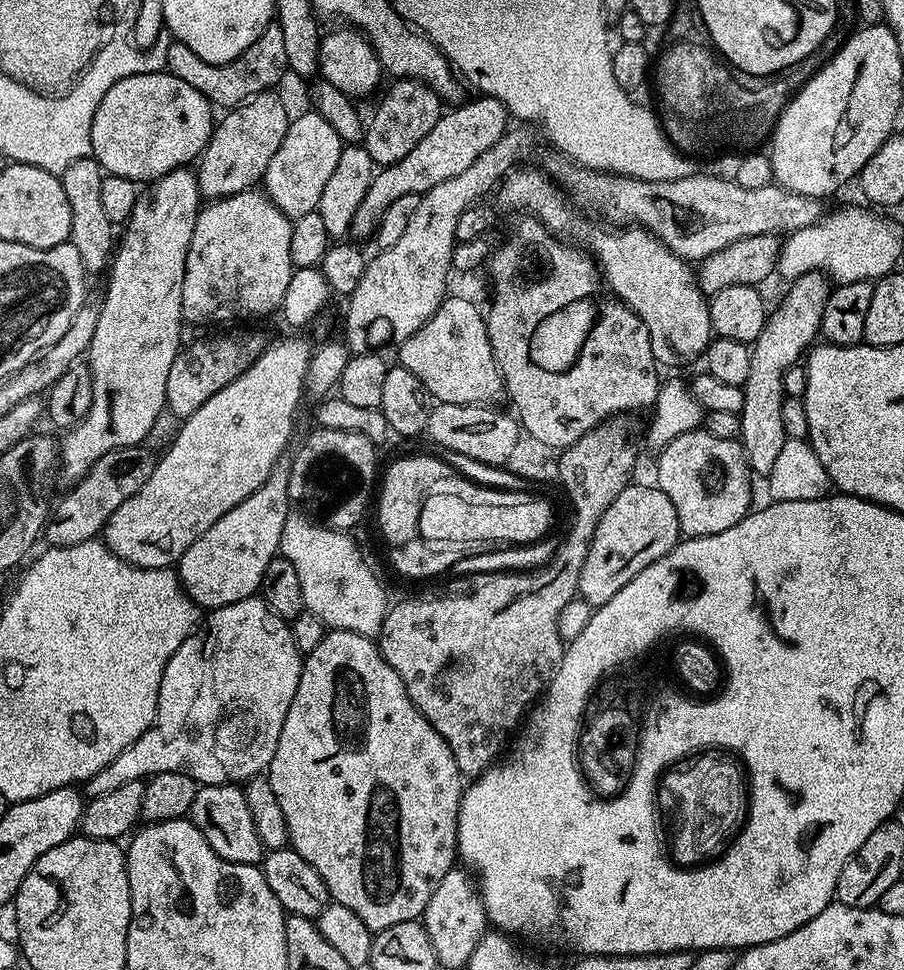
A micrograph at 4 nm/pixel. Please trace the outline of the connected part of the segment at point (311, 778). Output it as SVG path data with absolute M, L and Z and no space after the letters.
M332 630L314 646L314 650L303 657L301 677L298 678L297 693L290 702L286 713L282 732L278 737L277 749L273 760L269 762L266 775L270 786L274 786L274 795L278 798L278 806L282 806L282 815L286 818L288 843L318 872L325 883L329 897L335 903L346 906L366 922L372 933L386 930L386 926L398 926L398 922L420 920L426 906L430 902L430 894L438 890L438 882L446 878L446 874L457 863L456 827L458 826L458 810L460 798L464 794L465 785L460 784L462 773L458 770L458 762L454 762L454 754L450 746L430 726L430 722L414 706L402 678L386 662L380 653L379 643L373 637L363 636L351 630Z

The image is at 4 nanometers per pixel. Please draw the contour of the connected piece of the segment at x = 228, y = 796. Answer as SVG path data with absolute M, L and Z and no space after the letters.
M235 783L197 787L190 819L222 859L235 864L254 865L259 865L264 859L266 849L258 838L258 830L254 830L254 818L250 818L250 806L244 797L243 787Z

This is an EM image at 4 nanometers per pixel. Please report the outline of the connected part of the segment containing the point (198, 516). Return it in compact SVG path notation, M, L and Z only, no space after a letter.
M288 338L276 346L269 345L256 361L234 382L218 390L209 400L202 402L194 414L179 425L174 439L165 450L164 457L156 460L150 478L137 492L104 523L102 539L108 548L128 564L139 568L171 569L234 506L254 494L274 470L274 462L289 447L292 427L296 424L296 410L303 399L304 378L308 359L313 349L296 338Z

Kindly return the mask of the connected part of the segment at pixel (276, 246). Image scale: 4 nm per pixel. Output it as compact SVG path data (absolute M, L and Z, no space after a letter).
M248 188L233 196L222 196L211 202L205 203L196 213L196 225L194 226L194 238L190 238L190 250L186 254L186 274L182 278L182 310L181 317L192 324L228 324L231 320L256 320L259 316L268 316L281 307L286 295L286 288L290 284L294 271L290 262L290 230L292 220L274 206L274 202L263 191L256 188Z

